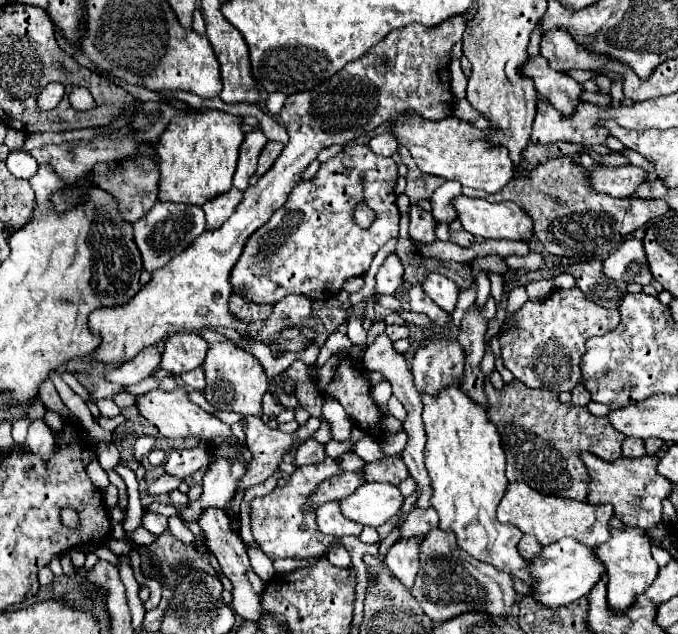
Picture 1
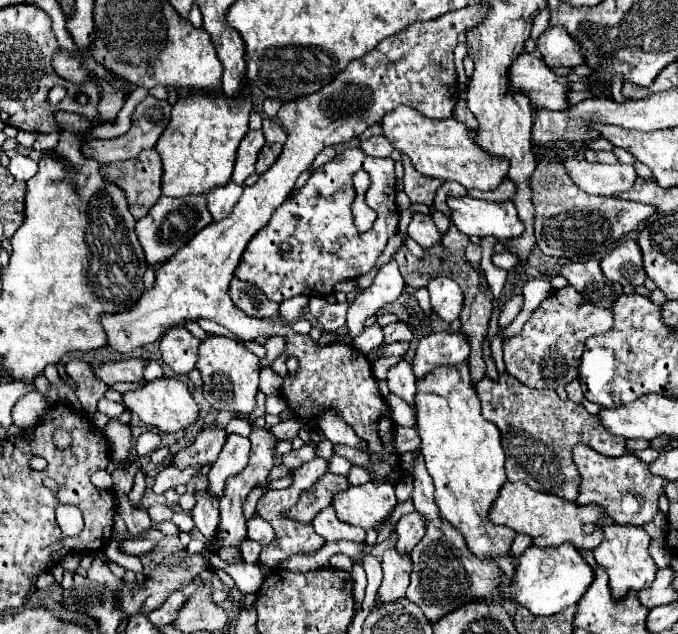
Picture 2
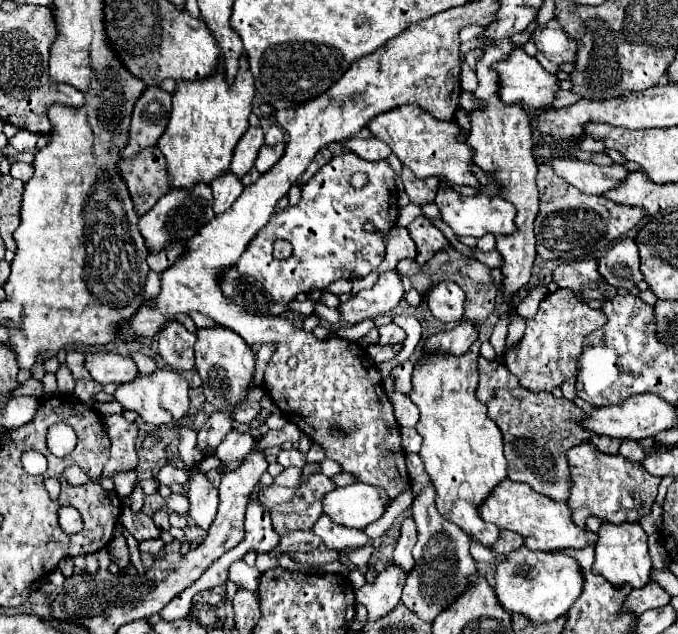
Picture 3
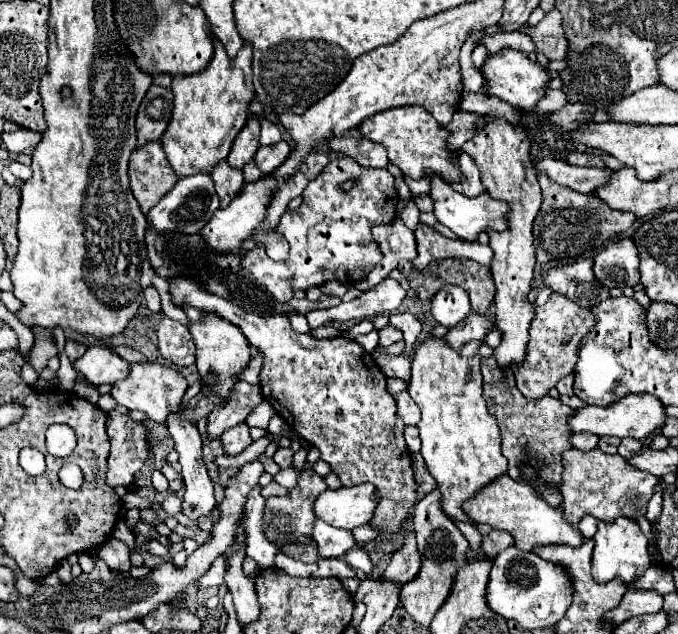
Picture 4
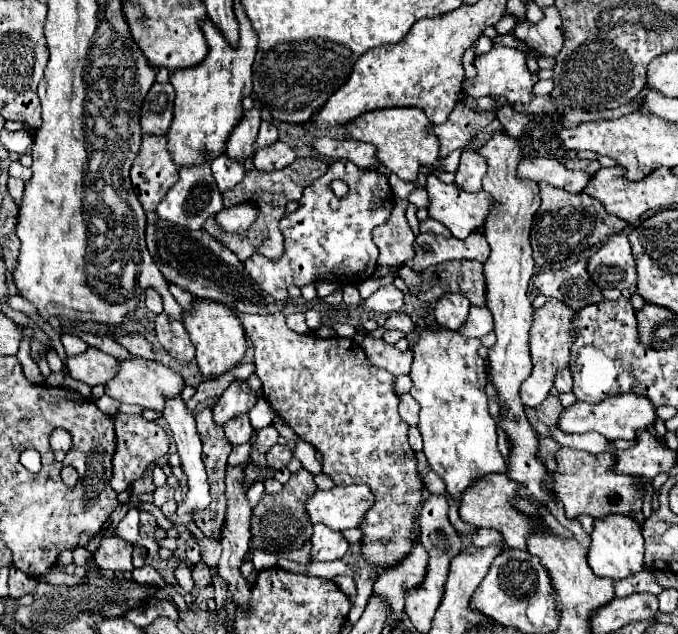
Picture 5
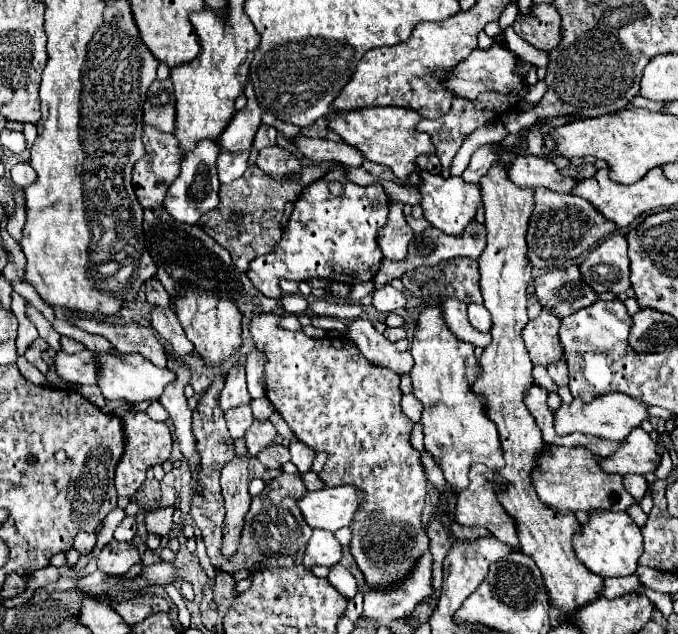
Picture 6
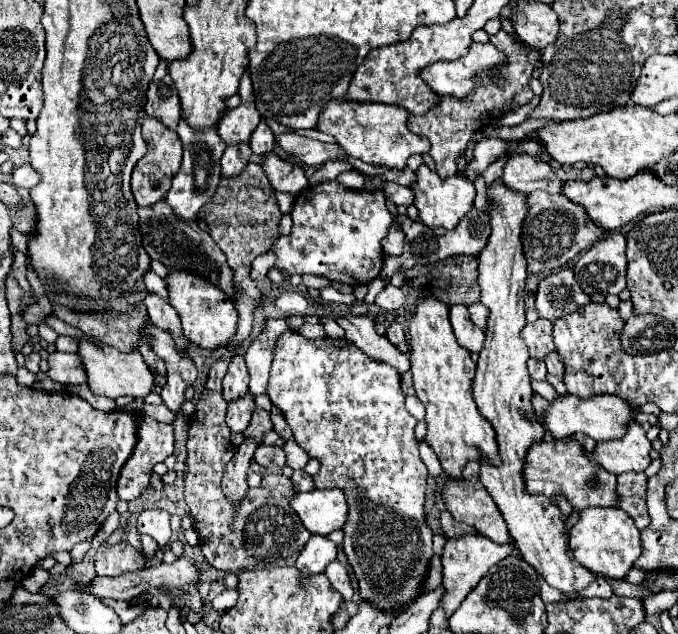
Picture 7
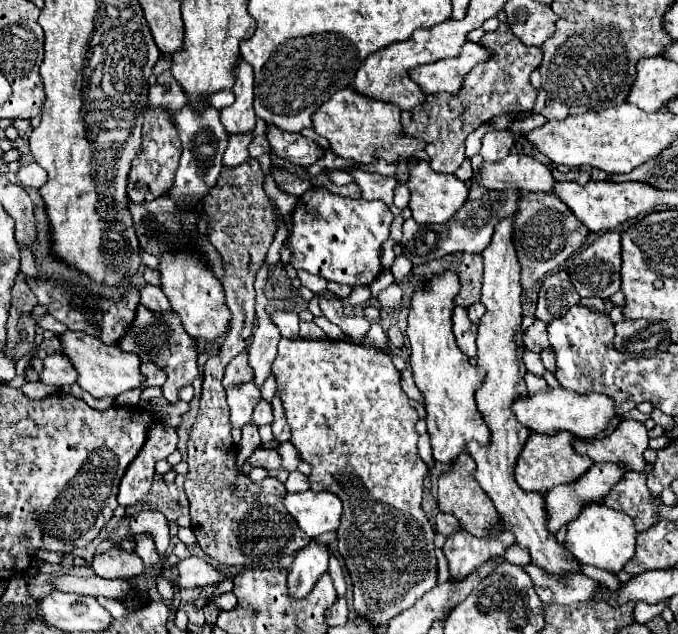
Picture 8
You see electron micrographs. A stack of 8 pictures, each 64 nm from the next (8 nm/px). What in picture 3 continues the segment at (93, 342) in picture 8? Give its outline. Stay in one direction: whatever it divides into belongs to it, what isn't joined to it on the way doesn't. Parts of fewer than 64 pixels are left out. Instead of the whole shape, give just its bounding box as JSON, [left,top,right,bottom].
[114,370,190,426]

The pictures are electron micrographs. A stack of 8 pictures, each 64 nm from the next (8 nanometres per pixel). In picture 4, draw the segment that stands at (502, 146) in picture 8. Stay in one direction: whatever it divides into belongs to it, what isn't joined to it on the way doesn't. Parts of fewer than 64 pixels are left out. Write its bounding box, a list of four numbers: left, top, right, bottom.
[460,154,484,196]

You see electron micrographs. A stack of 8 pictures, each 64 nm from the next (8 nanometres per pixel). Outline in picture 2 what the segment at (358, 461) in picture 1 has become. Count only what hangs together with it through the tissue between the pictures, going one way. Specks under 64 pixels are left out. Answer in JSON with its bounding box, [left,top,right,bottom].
[330,456,352,474]

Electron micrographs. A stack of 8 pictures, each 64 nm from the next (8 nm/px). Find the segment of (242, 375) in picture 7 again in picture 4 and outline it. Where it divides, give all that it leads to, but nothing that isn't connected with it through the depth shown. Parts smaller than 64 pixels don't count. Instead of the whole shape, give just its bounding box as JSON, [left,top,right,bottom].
[206,382,264,438]

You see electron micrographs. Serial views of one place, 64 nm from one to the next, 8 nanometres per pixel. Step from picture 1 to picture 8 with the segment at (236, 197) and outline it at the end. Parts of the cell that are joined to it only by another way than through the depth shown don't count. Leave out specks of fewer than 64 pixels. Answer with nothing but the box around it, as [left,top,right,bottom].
[224,134,252,168]

